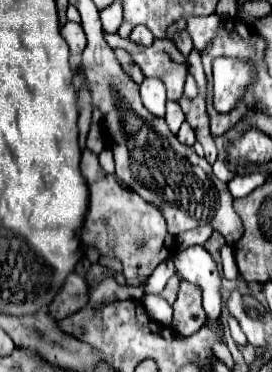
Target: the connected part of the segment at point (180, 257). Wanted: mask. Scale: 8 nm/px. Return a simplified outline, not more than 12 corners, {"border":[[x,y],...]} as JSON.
{"border":[[201,245],[181,249],[177,275],[203,291],[203,309],[219,319],[221,271]]}

